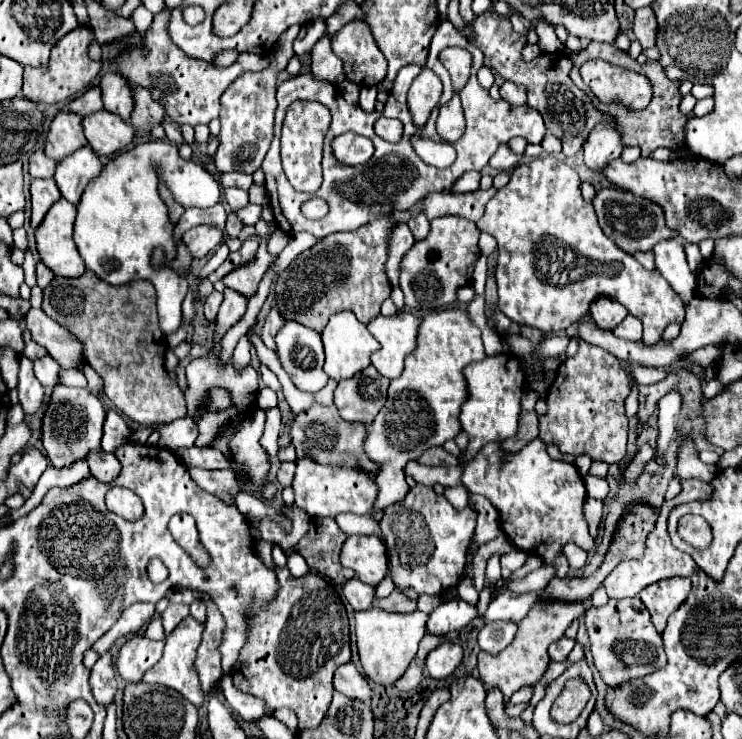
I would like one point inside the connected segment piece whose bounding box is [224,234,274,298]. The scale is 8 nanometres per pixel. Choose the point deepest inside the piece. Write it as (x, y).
(245, 280)

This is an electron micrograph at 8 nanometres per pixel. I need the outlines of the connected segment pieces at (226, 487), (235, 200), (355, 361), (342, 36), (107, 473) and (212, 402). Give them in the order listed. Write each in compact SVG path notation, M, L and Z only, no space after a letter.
M190 468L192 478L196 480L196 484L218 496L220 500L228 505L234 505L234 497L236 492L240 492L240 484L234 476L232 470L200 470L200 468Z
M224 188L224 198L230 204L230 210L234 210L234 212L248 204L248 192L244 192L240 188Z
M352 312L334 314L322 332L322 342L324 342L324 350L326 350L324 372L330 378L334 378L336 382L352 378L356 372L362 372L364 368L368 368L370 366L370 354L380 348L380 344L368 332L366 324L358 322L358 318Z
M366 22L344 26L332 44L344 62L344 72L350 82L360 86L378 86L386 78L384 54L380 54Z
M92 452L88 456L88 464L92 464L92 474L100 482L112 482L120 474L120 460L114 456L108 456L104 452Z
M214 388L208 396L206 410L226 410L232 404L232 398L228 392L222 392L220 388Z

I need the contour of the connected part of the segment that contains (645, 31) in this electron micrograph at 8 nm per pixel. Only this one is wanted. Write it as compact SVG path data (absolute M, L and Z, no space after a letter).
M640 8L640 10L636 10L634 34L640 40L642 48L656 46L656 32L658 32L658 22L656 22L654 10L652 8Z

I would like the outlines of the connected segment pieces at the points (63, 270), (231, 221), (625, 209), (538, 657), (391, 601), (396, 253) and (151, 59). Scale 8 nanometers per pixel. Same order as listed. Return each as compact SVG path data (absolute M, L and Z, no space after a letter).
M64 198L48 210L48 218L44 218L44 226L36 230L36 248L40 260L56 274L66 278L76 278L86 272L84 260L80 258L74 238L72 226L76 218L76 206L68 204Z
M228 214L228 220L226 220L226 236L230 238L238 238L240 231L242 230L242 222L236 218L236 214Z
M602 188L596 192L594 200L594 210L598 214L598 224L604 228L604 234L624 252L634 254L638 250L652 250L656 242L676 238L676 230L670 230L664 222L664 210L640 196L634 196L628 190L622 188Z
M536 600L528 616L518 624L518 632L510 646L506 646L498 654L478 654L478 672L482 682L486 682L492 688L500 688L504 694L504 702L510 700L512 692L520 690L522 686L530 686L542 678L550 664L548 646L556 642L560 636L564 636L564 630L572 624L572 620L580 618L586 610L586 602L566 602L566 610L552 610L552 606L554 604L550 600Z
M394 590L388 598L382 598L382 600L374 600L374 604L382 610L388 610L388 612L414 612L418 606L414 600L402 596L398 590Z
M398 226L396 230L392 230L392 242L388 248L388 262L386 262L386 274L388 274L388 280L392 286L398 286L400 262L414 242L416 240L412 238L408 226Z
M170 8L164 10L164 14L156 14L152 28L146 32L144 36L144 46L146 48L138 48L132 50L128 54L122 54L118 58L118 66L120 72L124 74L124 78L144 86L146 90L152 92L152 98L156 98L156 102L160 102L166 110L166 114L176 122L176 124L208 124L212 118L218 118L218 110L220 110L220 96L222 92L246 71L257 72L267 68L270 64L266 56L253 54L249 52L241 53L238 60L228 66L228 68L218 68L210 62L200 62L198 58L192 58L188 54L184 54L170 38L166 32L166 24L168 24L168 14Z

